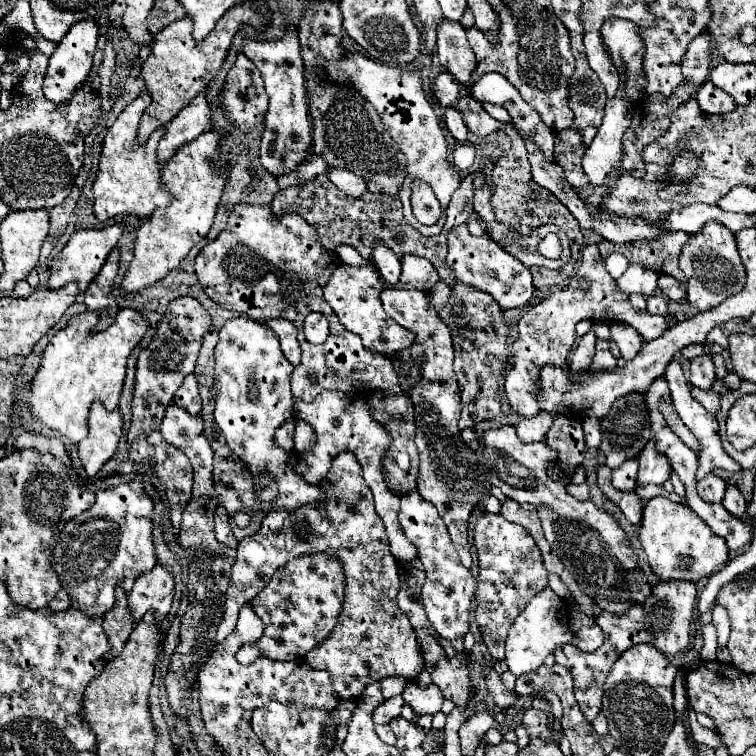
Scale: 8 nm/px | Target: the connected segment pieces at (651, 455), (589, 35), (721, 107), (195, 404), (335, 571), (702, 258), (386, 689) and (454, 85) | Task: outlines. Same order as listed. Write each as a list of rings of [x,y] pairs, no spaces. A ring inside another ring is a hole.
[[[648,442],[646,448],[642,450],[642,454],[638,456],[638,486],[646,486],[646,484],[656,484],[662,486],[668,480],[670,474],[670,462],[656,452],[654,442]]]
[[[600,28],[586,30],[584,48],[586,48],[584,52],[586,52],[590,68],[598,74],[598,78],[604,84],[606,96],[614,98],[614,94],[618,90],[618,70],[616,70],[616,66],[612,66],[612,58],[608,58],[608,48],[602,42]]]
[[[706,80],[698,88],[696,100],[700,104],[700,110],[704,110],[706,114],[726,114],[736,108],[736,102],[726,92],[716,88],[710,80]]]
[[[188,374],[188,378],[184,378],[182,386],[176,390],[174,394],[174,402],[182,408],[186,408],[190,414],[200,414],[202,404],[200,404],[200,396],[198,396],[198,384],[196,384],[196,376]]]
[[[324,552],[298,556],[290,560],[284,568],[276,570],[268,586],[250,600],[252,610],[264,622],[264,634],[254,644],[244,644],[236,652],[240,664],[252,664],[256,658],[270,660],[298,660],[304,658],[310,648],[324,640],[340,614],[344,602],[344,574],[340,562]]]
[[[708,222],[704,226],[704,230],[700,230],[698,234],[694,234],[690,238],[690,242],[682,248],[680,268],[688,278],[688,286],[686,286],[688,302],[694,308],[698,308],[700,312],[710,310],[710,308],[718,306],[722,300],[726,300],[728,296],[738,294],[746,280],[744,264],[736,250],[734,234],[718,222]]]
[[[384,678],[382,680],[382,694],[384,694],[384,698],[392,698],[392,696],[400,694],[404,690],[406,682],[408,682],[406,678]]]
[[[444,72],[434,80],[434,96],[442,106],[450,106],[458,100],[462,84],[454,78],[454,74]]]

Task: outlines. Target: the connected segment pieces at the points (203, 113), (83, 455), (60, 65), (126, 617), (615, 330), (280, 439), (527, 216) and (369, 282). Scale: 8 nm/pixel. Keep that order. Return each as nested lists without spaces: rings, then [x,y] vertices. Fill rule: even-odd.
[[[200,92],[186,108],[182,108],[168,124],[166,124],[166,132],[160,138],[158,150],[156,150],[156,158],[160,164],[166,164],[172,154],[192,142],[194,138],[198,138],[200,134],[210,130],[210,106],[204,98],[204,92]]]
[[[94,402],[88,416],[88,436],[78,442],[78,456],[88,476],[96,476],[98,470],[114,456],[120,434],[120,412],[106,412],[100,402]]]
[[[82,20],[82,22],[76,22],[70,28],[70,32],[62,38],[62,42],[56,46],[54,54],[50,56],[46,76],[44,76],[44,94],[52,102],[56,102],[56,104],[68,102],[68,98],[72,98],[72,94],[86,82],[86,78],[90,74],[90,68],[92,68],[96,40],[98,40],[96,22],[94,20]]]
[[[118,586],[116,588],[116,606],[112,610],[108,610],[108,614],[104,616],[104,632],[108,636],[110,642],[110,658],[116,658],[116,654],[120,654],[120,650],[124,648],[124,642],[128,640],[132,628],[134,628],[134,620],[128,612],[128,600],[126,600],[126,592]]]
[[[612,324],[610,326],[610,340],[616,342],[616,346],[620,348],[620,356],[624,360],[634,358],[638,354],[638,350],[642,348],[642,340],[640,340],[638,332],[628,324]]]
[[[290,418],[288,422],[284,422],[284,426],[278,428],[276,432],[276,442],[284,448],[284,450],[292,450],[294,448],[294,418]]]
[[[522,136],[512,138],[510,152],[506,152],[504,156],[500,156],[494,162],[494,170],[492,170],[492,210],[496,214],[496,220],[500,224],[508,226],[508,230],[512,230],[512,232],[532,234],[532,230],[540,228],[542,224],[556,224],[570,238],[572,260],[564,268],[560,268],[560,270],[548,270],[548,268],[540,268],[540,266],[530,266],[530,272],[532,272],[536,288],[560,286],[560,284],[564,284],[574,274],[576,262],[580,258],[580,248],[584,244],[580,226],[576,226],[576,218],[572,218],[572,214],[568,214],[566,206],[560,206],[560,202],[556,202],[556,198],[552,198],[552,194],[548,194],[548,190],[544,190],[542,186],[536,186],[536,182],[532,182],[530,162],[528,162],[528,150],[524,146]]]
[[[336,246],[334,252],[338,254],[340,258],[340,266],[332,272],[332,278],[328,280],[326,286],[334,288],[334,294],[338,294],[338,306],[342,306],[342,312],[344,312],[344,322],[348,318],[348,324],[346,328],[354,334],[358,334],[364,342],[364,346],[368,346],[368,350],[374,350],[374,352],[380,352],[380,354],[392,354],[396,350],[402,350],[402,348],[408,348],[412,342],[414,342],[414,334],[404,330],[402,326],[398,326],[384,310],[382,310],[382,304],[380,304],[380,292],[384,290],[382,286],[382,280],[380,280],[380,274],[374,266],[372,260],[366,260],[358,254],[356,248],[352,246]]]

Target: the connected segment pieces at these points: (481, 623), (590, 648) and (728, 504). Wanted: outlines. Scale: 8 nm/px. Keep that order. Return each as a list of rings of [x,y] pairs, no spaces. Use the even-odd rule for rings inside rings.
[[[484,512],[474,526],[474,546],[478,554],[478,586],[476,586],[476,610],[474,620],[480,628],[482,640],[494,660],[504,660],[506,632],[524,610],[524,606],[548,584],[548,576],[532,536],[514,522],[508,522],[502,514]]]
[[[592,624],[592,626],[584,626],[580,628],[574,638],[572,638],[572,644],[576,648],[580,648],[582,652],[594,652],[602,646],[602,640],[604,640],[604,634],[600,630],[598,624]]]
[[[728,484],[722,504],[734,516],[744,516],[744,512],[746,512],[746,500],[744,500],[744,496],[736,484]]]

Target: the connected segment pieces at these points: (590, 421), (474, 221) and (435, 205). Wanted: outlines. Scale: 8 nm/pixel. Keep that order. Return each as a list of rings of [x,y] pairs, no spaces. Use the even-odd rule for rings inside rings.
[[[584,418],[584,420],[582,420],[582,428],[584,428],[586,446],[588,446],[588,448],[598,448],[598,444],[600,444],[600,440],[598,440],[600,420],[598,420],[598,418]]]
[[[476,212],[470,214],[466,226],[468,226],[468,230],[470,230],[474,236],[488,236],[488,230],[484,230],[484,222],[480,222],[480,218],[476,218]]]
[[[412,180],[412,212],[422,224],[435,224],[441,214],[441,205],[430,184],[424,180]]]

